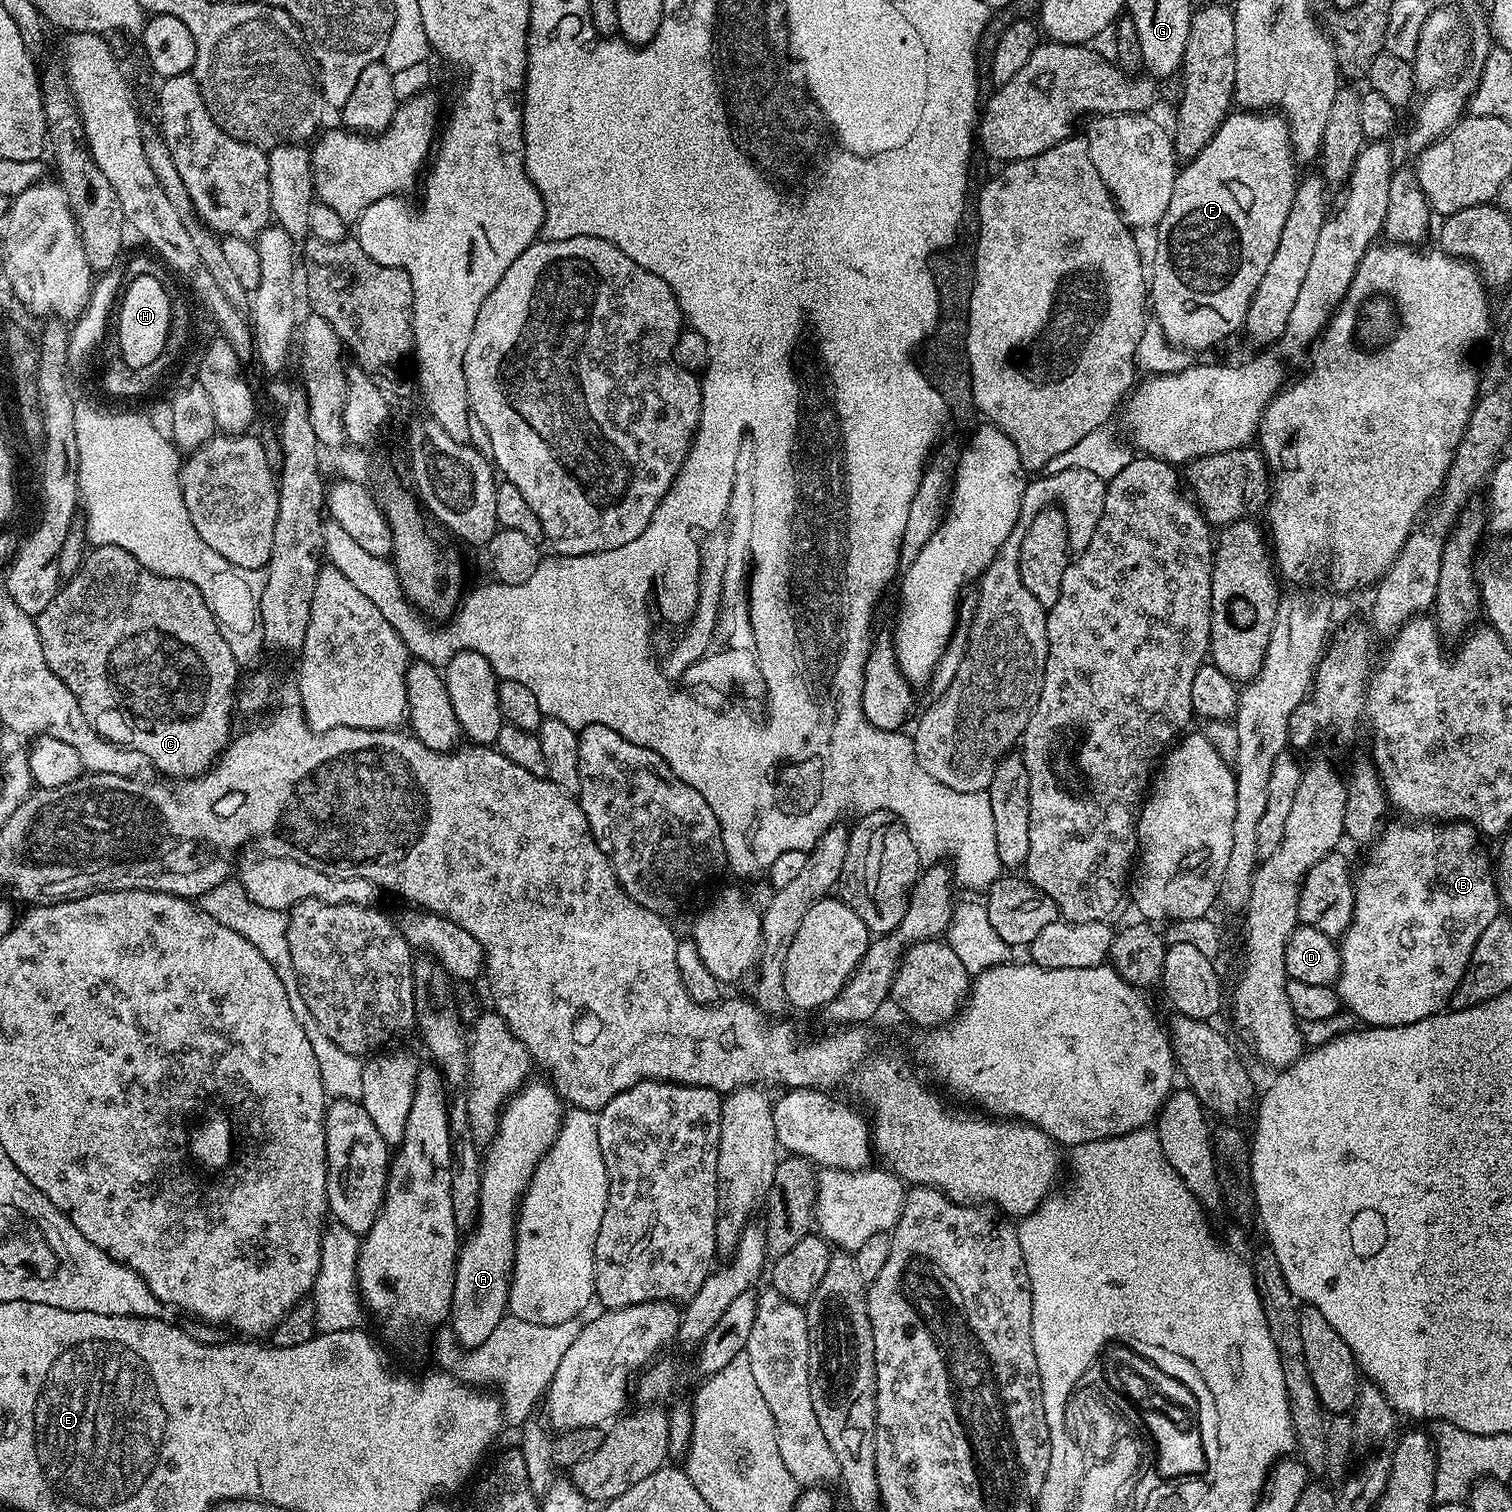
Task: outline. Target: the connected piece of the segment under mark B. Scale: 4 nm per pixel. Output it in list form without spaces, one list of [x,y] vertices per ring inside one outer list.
[[[1404,822],[1408,824],[1392,824],[1383,829],[1377,835],[1374,843],[1371,845],[1372,853],[1368,856],[1368,864],[1364,864],[1360,868],[1360,873],[1357,871],[1354,876],[1354,887],[1356,890],[1356,901],[1354,902],[1354,914],[1352,915],[1352,921],[1350,926],[1345,932],[1339,937],[1338,947],[1340,950],[1340,977],[1335,982],[1336,993],[1340,995],[1340,1003],[1345,1009],[1349,1008],[1354,1015],[1360,1019],[1359,1023],[1364,1026],[1371,1026],[1373,1028],[1385,1028],[1386,1026],[1406,1026],[1410,1022],[1418,1022],[1422,1018],[1427,1016],[1434,1016],[1437,1012],[1441,1011],[1451,1001],[1452,996],[1456,992],[1456,987],[1462,982],[1464,977],[1464,971],[1466,966],[1470,962],[1470,958],[1474,954],[1474,946],[1478,946],[1478,938],[1482,938],[1482,930],[1486,930],[1486,926],[1490,926],[1490,922],[1494,922],[1494,918],[1501,915],[1502,905],[1500,903],[1500,894],[1496,889],[1496,881],[1494,879],[1493,873],[1490,871],[1486,865],[1480,861],[1480,856],[1476,853],[1476,836],[1478,837],[1478,832],[1473,825],[1465,824],[1463,822]]]

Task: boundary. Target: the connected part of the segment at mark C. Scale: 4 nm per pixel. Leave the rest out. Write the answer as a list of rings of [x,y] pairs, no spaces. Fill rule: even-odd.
[[[102,544],[91,549],[92,553],[83,557],[80,569],[61,587],[55,598],[42,610],[40,616],[35,617],[36,629],[42,642],[42,654],[46,658],[46,666],[66,682],[70,694],[78,698],[78,706],[82,706],[82,714],[86,714],[86,722],[98,730],[102,738],[123,748],[138,750],[138,754],[146,754],[153,769],[168,778],[191,778],[207,772],[220,758],[220,753],[228,747],[233,739],[232,708],[234,712],[234,697],[237,695],[238,679],[236,675],[242,672],[234,654],[230,654],[230,646],[226,646],[226,638],[222,638],[222,628],[214,618],[206,598],[202,598],[202,590],[194,586],[194,582],[186,582],[182,578],[173,576],[159,576],[151,572],[134,554],[122,550],[118,546]]]

